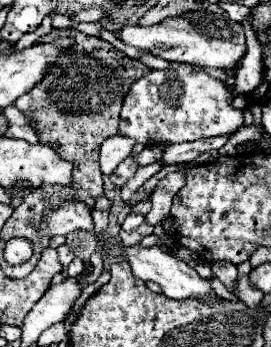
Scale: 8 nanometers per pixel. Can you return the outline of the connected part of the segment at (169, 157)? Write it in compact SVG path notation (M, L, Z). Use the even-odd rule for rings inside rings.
M222 135L222 137L212 137L212 139L198 139L198 141L192 141L192 143L168 145L164 149L164 165L168 165L168 163L190 163L206 151L222 149L230 141L230 137L232 135Z

